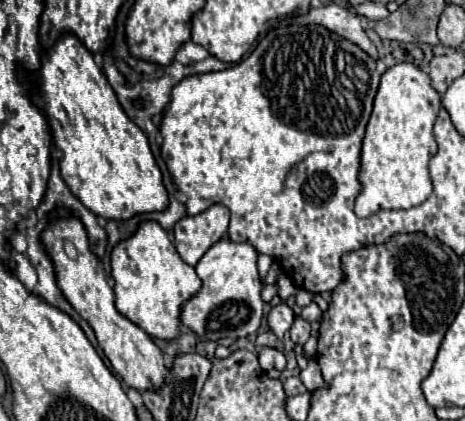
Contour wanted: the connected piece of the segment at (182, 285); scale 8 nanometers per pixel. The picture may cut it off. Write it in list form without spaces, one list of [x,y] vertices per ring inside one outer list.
[[[142,221],[134,235],[118,241],[110,253],[116,309],[148,335],[158,339],[176,339],[180,329],[180,307],[202,285],[194,267],[186,265],[166,229],[156,221]]]

